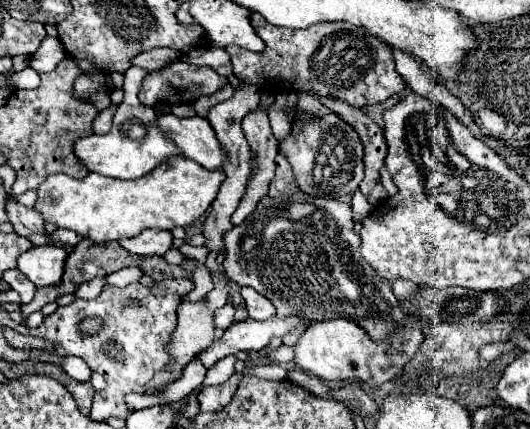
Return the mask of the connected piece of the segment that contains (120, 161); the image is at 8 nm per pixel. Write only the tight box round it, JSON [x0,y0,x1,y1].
[75,67,179,179]

